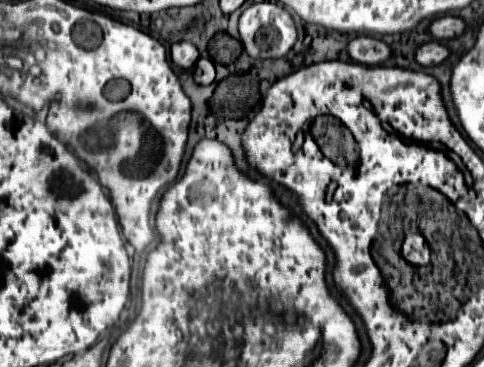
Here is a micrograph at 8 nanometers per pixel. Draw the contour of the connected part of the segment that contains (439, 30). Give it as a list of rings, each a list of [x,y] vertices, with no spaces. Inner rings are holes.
[[[442,16],[430,24],[430,32],[436,40],[450,40],[460,36],[466,30],[466,26],[468,26],[466,20],[458,16]]]

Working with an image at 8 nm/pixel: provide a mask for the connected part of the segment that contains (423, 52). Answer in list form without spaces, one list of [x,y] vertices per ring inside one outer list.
[[[428,42],[428,44],[422,44],[418,50],[416,50],[416,60],[418,64],[422,66],[434,66],[434,64],[442,64],[446,58],[450,56],[450,48],[442,42]]]

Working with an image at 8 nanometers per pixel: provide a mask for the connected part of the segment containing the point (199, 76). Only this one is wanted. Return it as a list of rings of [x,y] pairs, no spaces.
[[[200,58],[192,70],[196,84],[212,84],[216,78],[215,63],[210,58]]]

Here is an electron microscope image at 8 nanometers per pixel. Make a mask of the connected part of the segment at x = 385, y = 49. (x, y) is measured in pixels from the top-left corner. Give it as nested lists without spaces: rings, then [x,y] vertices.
[[[360,36],[350,40],[348,44],[348,54],[354,62],[358,64],[366,64],[366,66],[378,66],[382,62],[386,62],[392,56],[392,50],[386,42],[376,40],[376,38],[368,38],[368,36]]]

